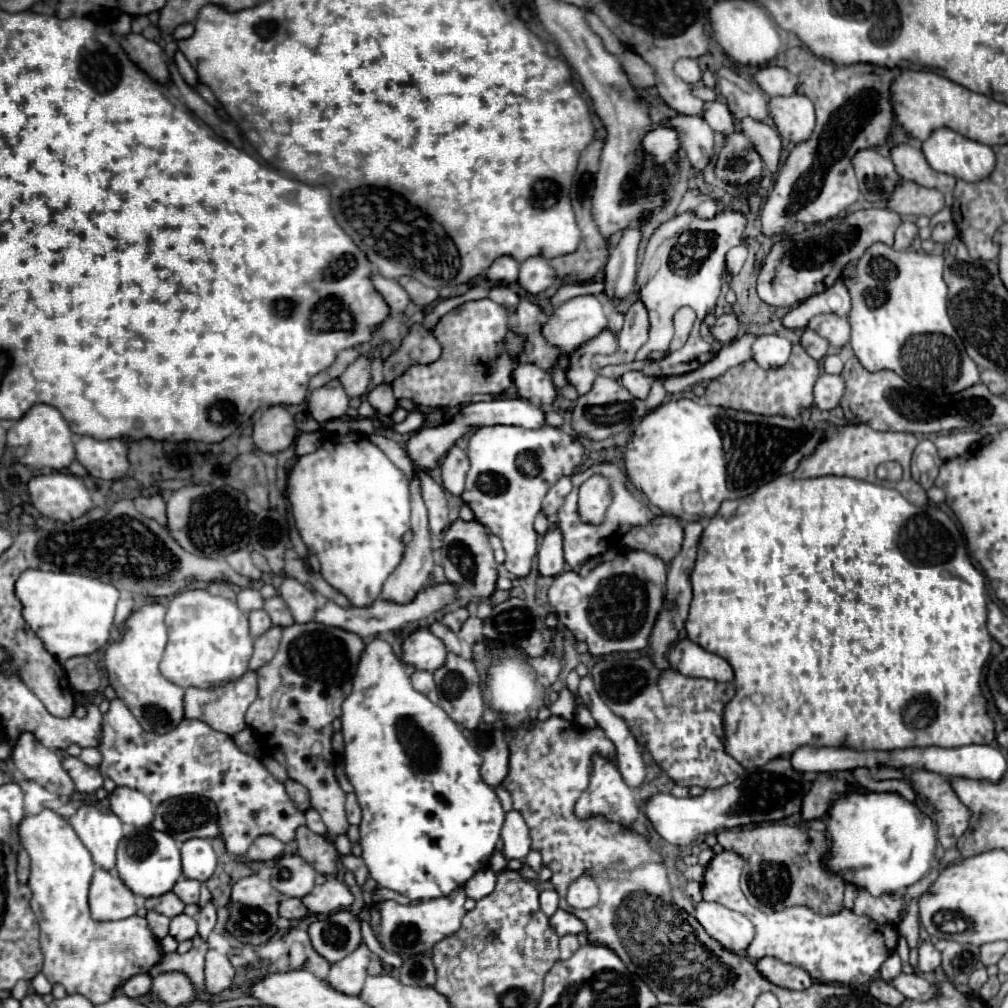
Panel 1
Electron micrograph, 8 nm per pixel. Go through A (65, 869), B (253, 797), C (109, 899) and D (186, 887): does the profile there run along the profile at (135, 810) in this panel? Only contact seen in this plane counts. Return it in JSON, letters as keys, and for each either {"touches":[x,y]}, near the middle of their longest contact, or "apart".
{"A":"apart","B":{"touches":[139,791]},"C":"apart","D":"apart"}

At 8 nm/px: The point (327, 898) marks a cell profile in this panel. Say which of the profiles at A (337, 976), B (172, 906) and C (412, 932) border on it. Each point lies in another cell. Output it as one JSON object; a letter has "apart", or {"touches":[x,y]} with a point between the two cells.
{"A":"apart","B":"apart","C":"apart"}

